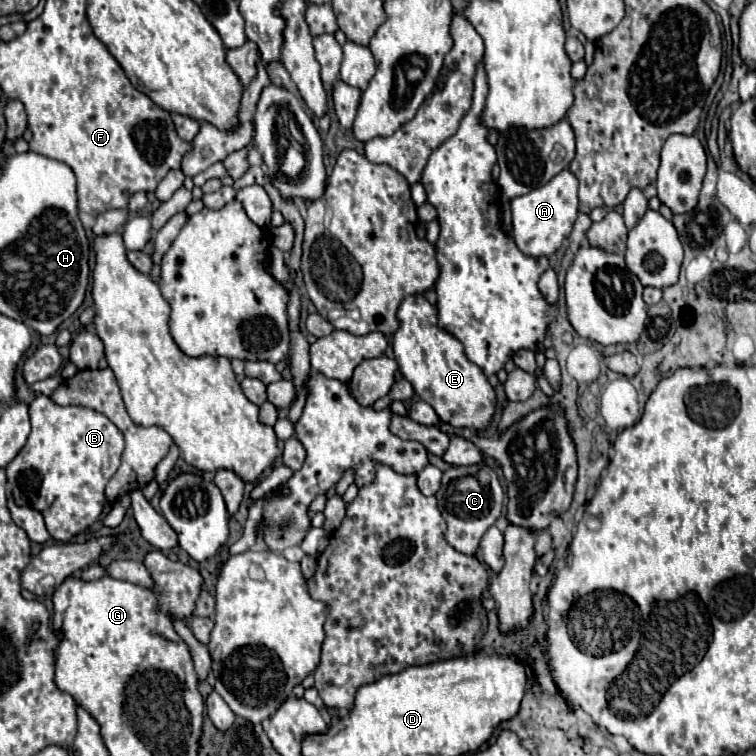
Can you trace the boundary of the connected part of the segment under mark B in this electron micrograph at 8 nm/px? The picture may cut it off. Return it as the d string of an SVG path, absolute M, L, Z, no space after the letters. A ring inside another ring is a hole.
M38 394L34 398L34 402L28 406L28 414L32 430L22 450L6 466L6 492L12 494L16 504L36 508L44 516L50 536L60 542L66 542L74 534L80 534L90 528L100 518L102 508L106 504L104 488L120 466L124 436L104 414L84 406L58 406L52 402L50 396L44 394Z

